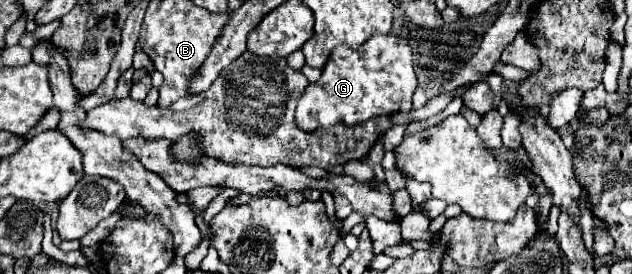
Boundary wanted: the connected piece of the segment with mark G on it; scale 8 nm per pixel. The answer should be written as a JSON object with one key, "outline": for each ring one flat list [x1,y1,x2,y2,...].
{"outline":[[374,34,358,50,350,50,346,44,336,46,332,50,326,66,322,68,320,80,316,84,308,84,304,94,298,100,296,124,300,130,312,134,318,128,328,128,328,126,336,126,336,124,354,126,354,124,372,120,376,116,388,116,388,114,394,114,400,110,410,112,414,90,416,90,416,74,414,74,414,64,412,64,412,48,410,48,408,40,394,36,394,34,388,34,388,36]]}

